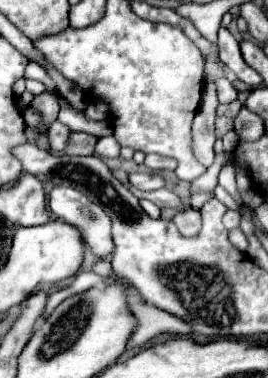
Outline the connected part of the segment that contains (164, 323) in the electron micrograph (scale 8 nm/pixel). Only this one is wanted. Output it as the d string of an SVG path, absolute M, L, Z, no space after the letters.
M130 302L132 312L138 316L138 328L130 338L130 346L144 346L148 340L162 332L174 332L178 336L190 334L188 326L180 322L180 318L172 318L172 314L164 314L146 302Z

